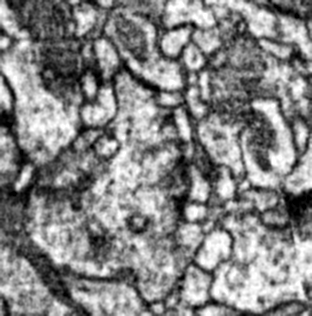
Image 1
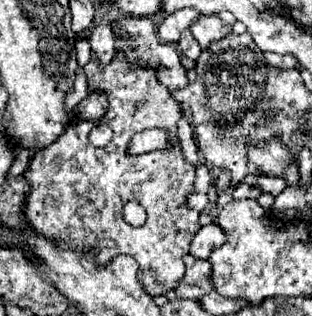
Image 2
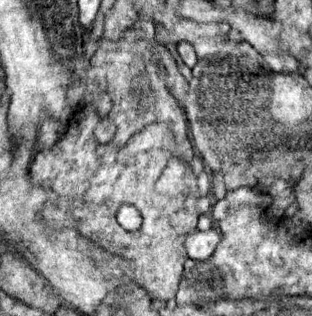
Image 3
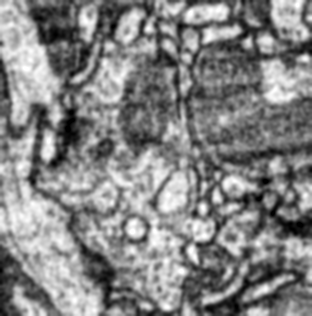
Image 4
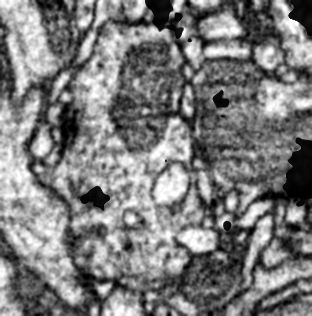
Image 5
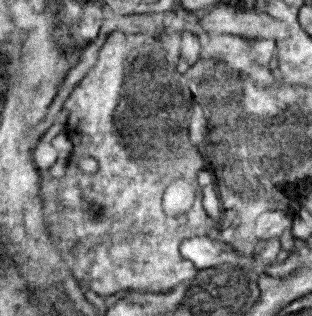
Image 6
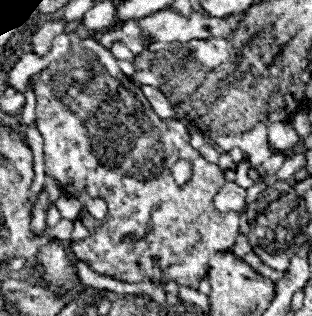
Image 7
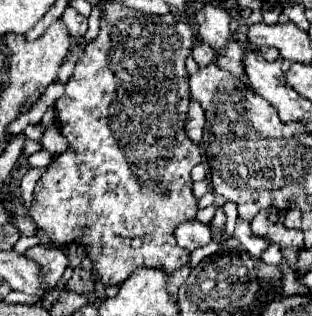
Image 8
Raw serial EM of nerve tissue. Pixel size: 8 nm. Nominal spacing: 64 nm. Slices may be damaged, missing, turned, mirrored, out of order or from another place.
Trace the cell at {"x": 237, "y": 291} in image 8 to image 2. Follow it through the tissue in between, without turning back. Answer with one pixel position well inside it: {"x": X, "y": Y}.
{"x": 196, "y": 284}

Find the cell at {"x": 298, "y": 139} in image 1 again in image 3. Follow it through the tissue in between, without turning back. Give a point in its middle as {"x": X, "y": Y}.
{"x": 310, "y": 210}

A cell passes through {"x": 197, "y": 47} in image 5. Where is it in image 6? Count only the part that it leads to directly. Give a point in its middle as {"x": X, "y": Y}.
{"x": 190, "y": 44}

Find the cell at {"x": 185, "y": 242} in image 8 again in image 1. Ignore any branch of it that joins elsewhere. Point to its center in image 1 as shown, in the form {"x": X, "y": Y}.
{"x": 218, "y": 245}

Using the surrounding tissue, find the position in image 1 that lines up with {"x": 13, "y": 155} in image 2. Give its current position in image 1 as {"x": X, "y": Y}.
{"x": 18, "y": 165}

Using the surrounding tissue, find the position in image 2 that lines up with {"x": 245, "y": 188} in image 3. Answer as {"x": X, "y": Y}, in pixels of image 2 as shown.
{"x": 245, "y": 187}

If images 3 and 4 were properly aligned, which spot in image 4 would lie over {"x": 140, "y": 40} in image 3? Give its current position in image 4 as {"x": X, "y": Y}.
{"x": 143, "y": 55}

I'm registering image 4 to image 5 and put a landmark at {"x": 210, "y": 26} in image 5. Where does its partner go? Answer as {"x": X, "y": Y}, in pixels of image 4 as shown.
{"x": 208, "y": 14}

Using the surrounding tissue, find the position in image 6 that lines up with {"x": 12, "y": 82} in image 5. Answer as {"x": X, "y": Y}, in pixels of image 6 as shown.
{"x": 17, "y": 89}

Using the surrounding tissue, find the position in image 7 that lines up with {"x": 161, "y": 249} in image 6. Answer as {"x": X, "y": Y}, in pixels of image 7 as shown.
{"x": 204, "y": 218}

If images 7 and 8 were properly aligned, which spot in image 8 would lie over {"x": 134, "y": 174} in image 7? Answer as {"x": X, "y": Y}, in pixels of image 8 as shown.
{"x": 129, "y": 156}

